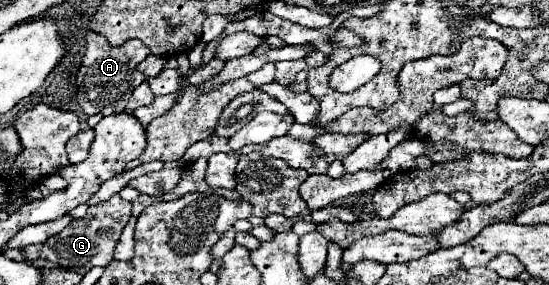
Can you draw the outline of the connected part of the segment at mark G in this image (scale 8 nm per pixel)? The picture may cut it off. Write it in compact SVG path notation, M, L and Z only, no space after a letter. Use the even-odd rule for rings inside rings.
M113 195L109 201L89 207L89 211L83 219L71 221L71 225L67 225L55 237L49 237L45 243L29 245L25 249L25 257L27 259L47 259L61 267L87 267L87 269L91 269L95 265L105 267L113 259L115 243L117 243L123 227L127 225L129 217L131 217L131 203L123 201L119 195Z

